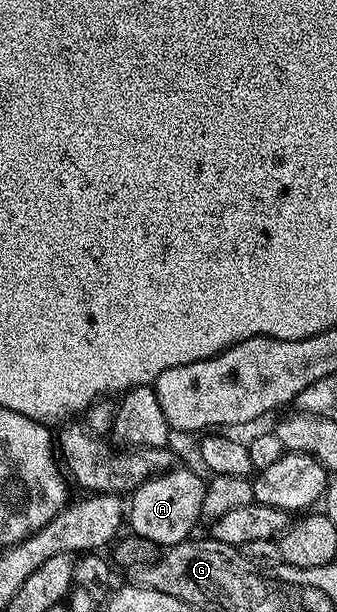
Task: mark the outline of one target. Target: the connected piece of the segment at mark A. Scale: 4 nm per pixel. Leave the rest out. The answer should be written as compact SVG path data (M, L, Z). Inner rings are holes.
M172 467L148 477L132 490L133 502L127 505L127 525L138 537L151 539L158 547L177 545L186 540L189 533L202 520L201 507L207 481L193 469Z

